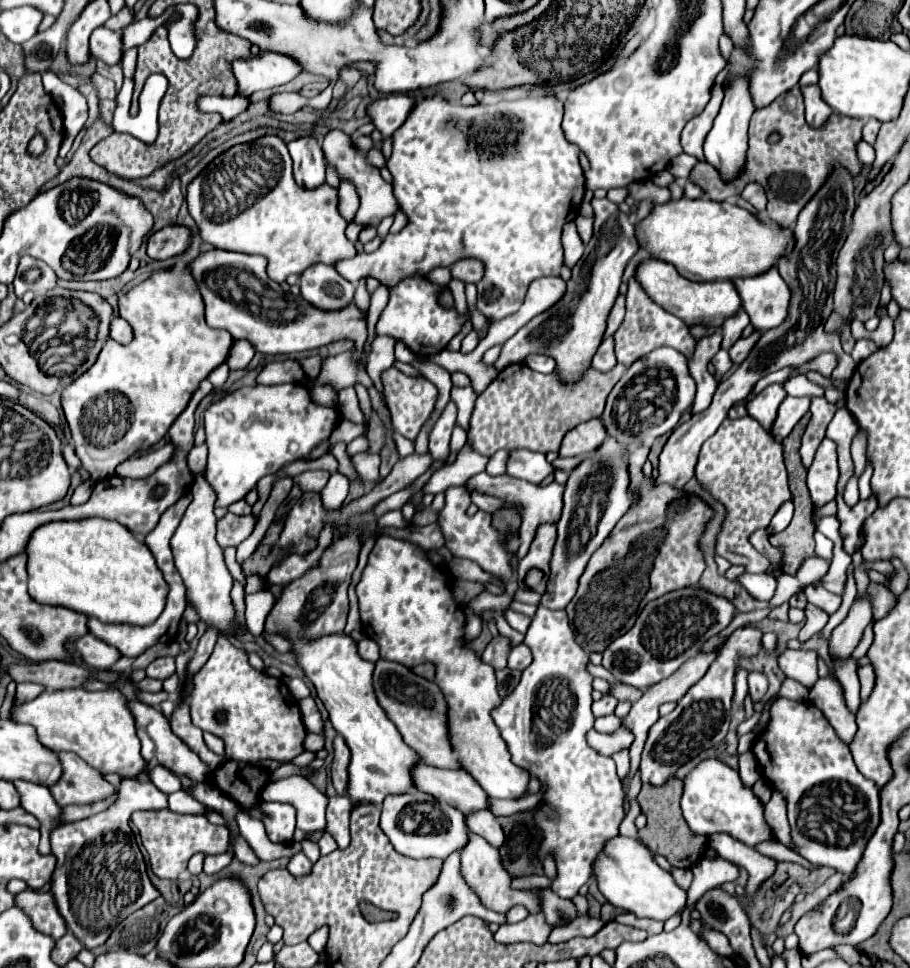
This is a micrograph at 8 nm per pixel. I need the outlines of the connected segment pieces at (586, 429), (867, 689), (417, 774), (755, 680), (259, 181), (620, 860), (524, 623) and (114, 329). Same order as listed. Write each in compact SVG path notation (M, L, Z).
M602 418L588 420L576 428L572 428L560 446L560 456L580 456L580 454L590 454L602 440L606 438L606 428L602 424Z
M866 664L866 666L860 666L856 672L858 672L858 678L860 678L860 686L862 686L860 698L866 700L866 696L870 696L872 688L874 688L874 670L872 670L870 664Z
M420 762L412 766L410 774L416 790L432 794L436 800L458 808L462 814L488 808L486 792L482 792L482 788L478 788L478 784L462 770L436 768Z
M750 672L750 676L748 676L748 686L750 686L750 696L752 696L752 700L754 700L754 702L760 700L760 698L766 694L766 690L768 690L768 678L766 678L766 674L764 674L764 672Z
M262 136L250 144L240 144L218 156L190 186L186 194L190 216L194 218L200 238L214 248L242 254L260 254L268 258L268 276L284 282L290 274L302 274L308 266L322 262L334 264L342 258L354 258L356 248L346 238L346 220L338 214L338 192L328 184L318 190L298 188L292 176L292 160L286 144L278 136Z
M614 836L606 840L602 852L596 856L592 864L592 870L598 882L598 890L604 894L604 898L612 906L628 910L638 918L668 920L686 904L686 892L676 886L672 874L668 874L656 864L648 846L644 846L636 838Z
M504 612L504 618L508 620L508 624L518 630L520 634L526 634L528 626L530 626L530 618L526 614L518 614L518 612Z
M116 316L112 322L110 322L110 338L116 338L120 342L130 342L130 336L132 336L132 328L130 324L126 324L124 318Z

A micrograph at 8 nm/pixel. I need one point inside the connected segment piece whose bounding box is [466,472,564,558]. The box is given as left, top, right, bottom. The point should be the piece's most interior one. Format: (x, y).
(538, 504)

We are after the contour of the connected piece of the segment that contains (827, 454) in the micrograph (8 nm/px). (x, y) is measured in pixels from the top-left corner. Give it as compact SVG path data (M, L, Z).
M824 438L812 466L808 468L808 490L814 506L824 506L834 500L838 482L838 464L836 464L836 444L830 438Z

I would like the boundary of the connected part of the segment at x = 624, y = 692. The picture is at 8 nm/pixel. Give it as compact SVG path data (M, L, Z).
M618 684L618 686L612 686L612 696L618 698L618 700L630 700L630 702L636 702L636 700L640 698L640 692L638 692L638 688L634 688L634 686Z

